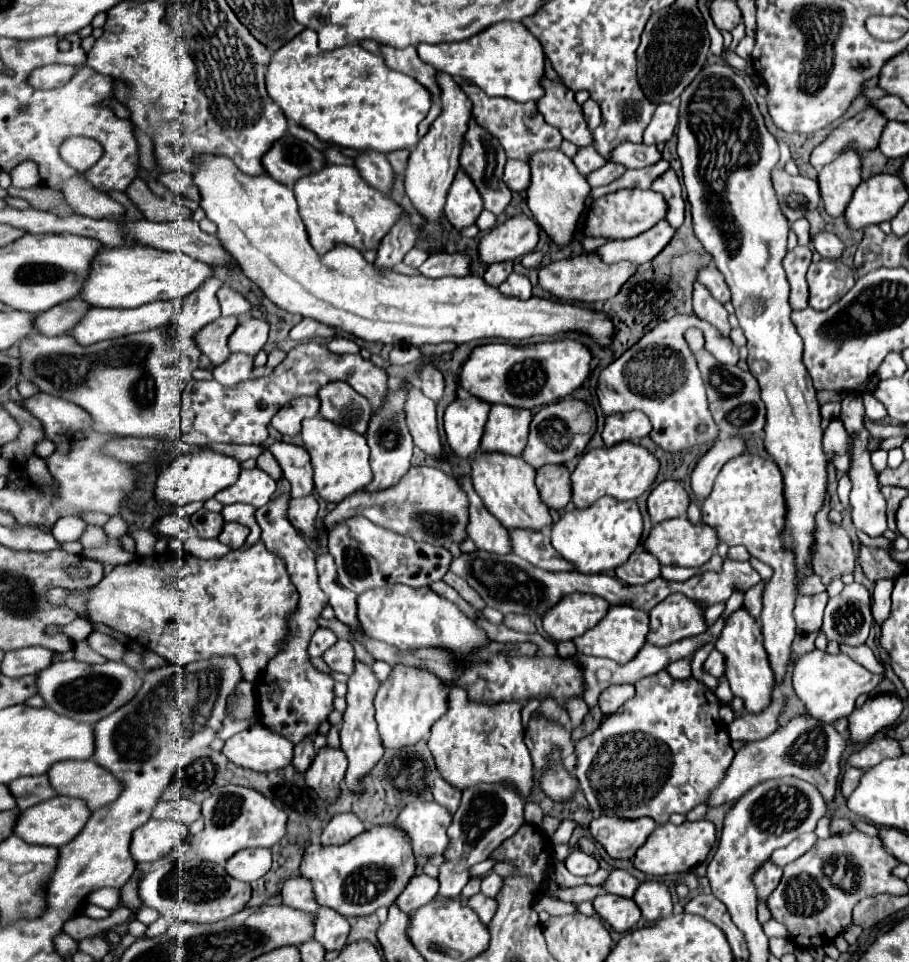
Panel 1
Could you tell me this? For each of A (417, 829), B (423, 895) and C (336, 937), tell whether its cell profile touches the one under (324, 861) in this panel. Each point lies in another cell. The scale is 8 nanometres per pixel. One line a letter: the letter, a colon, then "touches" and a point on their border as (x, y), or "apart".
A: touches (409, 837)
B: touches (404, 888)
C: touches (335, 910)

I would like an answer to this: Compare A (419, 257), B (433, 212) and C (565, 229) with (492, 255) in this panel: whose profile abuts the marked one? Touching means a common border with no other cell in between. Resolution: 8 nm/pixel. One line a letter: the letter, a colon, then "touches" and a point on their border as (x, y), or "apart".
A: apart
B: apart
C: touches (535, 221)

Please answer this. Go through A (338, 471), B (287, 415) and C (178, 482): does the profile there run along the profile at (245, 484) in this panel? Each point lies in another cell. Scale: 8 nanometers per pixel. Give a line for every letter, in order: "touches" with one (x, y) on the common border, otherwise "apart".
A: apart
B: apart
C: touches (229, 485)

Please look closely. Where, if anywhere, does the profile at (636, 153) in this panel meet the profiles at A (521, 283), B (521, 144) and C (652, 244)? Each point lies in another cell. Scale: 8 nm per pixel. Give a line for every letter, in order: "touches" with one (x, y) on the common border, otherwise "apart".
A: apart
B: apart
C: apart

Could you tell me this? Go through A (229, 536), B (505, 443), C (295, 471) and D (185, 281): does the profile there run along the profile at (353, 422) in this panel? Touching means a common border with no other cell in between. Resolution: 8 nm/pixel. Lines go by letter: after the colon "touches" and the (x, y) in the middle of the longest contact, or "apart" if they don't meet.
A: apart
B: apart
C: apart
D: apart

